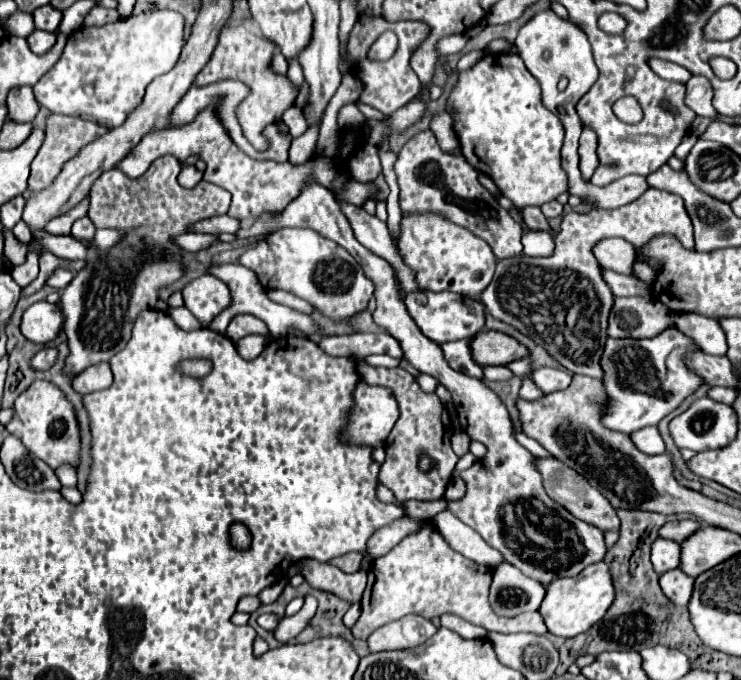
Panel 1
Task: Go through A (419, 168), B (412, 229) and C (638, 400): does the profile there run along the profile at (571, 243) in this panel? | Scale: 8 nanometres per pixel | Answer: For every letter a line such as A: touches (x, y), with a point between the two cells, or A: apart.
A: touches (509, 257)
B: touches (490, 283)
C: touches (600, 357)

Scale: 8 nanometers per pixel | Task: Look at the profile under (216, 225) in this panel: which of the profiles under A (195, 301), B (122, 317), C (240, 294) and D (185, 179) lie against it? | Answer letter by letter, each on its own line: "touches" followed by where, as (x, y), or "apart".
A: apart
B: touches (204, 219)
C: apart
D: apart

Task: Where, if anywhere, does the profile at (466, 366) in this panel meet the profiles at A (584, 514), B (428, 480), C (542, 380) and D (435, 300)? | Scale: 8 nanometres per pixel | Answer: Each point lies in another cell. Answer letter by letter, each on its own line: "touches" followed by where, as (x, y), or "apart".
A: apart
B: apart
C: apart
D: touches (453, 340)

